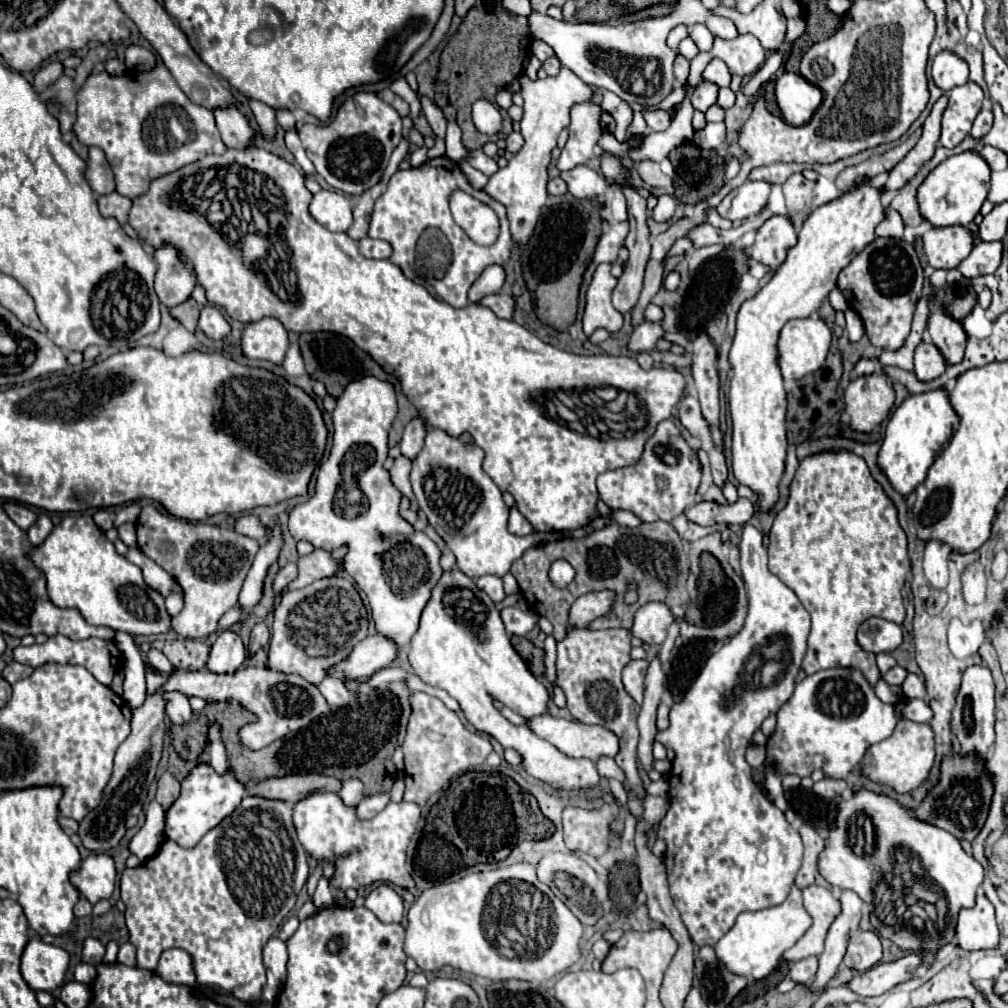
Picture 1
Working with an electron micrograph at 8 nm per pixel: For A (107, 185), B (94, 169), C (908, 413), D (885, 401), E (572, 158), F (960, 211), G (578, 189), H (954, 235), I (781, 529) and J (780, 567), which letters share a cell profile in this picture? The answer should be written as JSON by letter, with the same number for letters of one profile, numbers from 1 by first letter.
{"A":1,"B":1,"C":2,"D":3,"E":4,"F":5,"G":6,"H":7,"I":8,"J":8}

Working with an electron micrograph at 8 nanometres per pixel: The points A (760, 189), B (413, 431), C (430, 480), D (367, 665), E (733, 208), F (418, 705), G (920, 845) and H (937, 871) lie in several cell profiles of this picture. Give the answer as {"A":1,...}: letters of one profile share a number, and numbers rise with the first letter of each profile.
{"A":1,"B":2,"C":3,"D":4,"E":1,"F":5,"G":6,"H":6}

